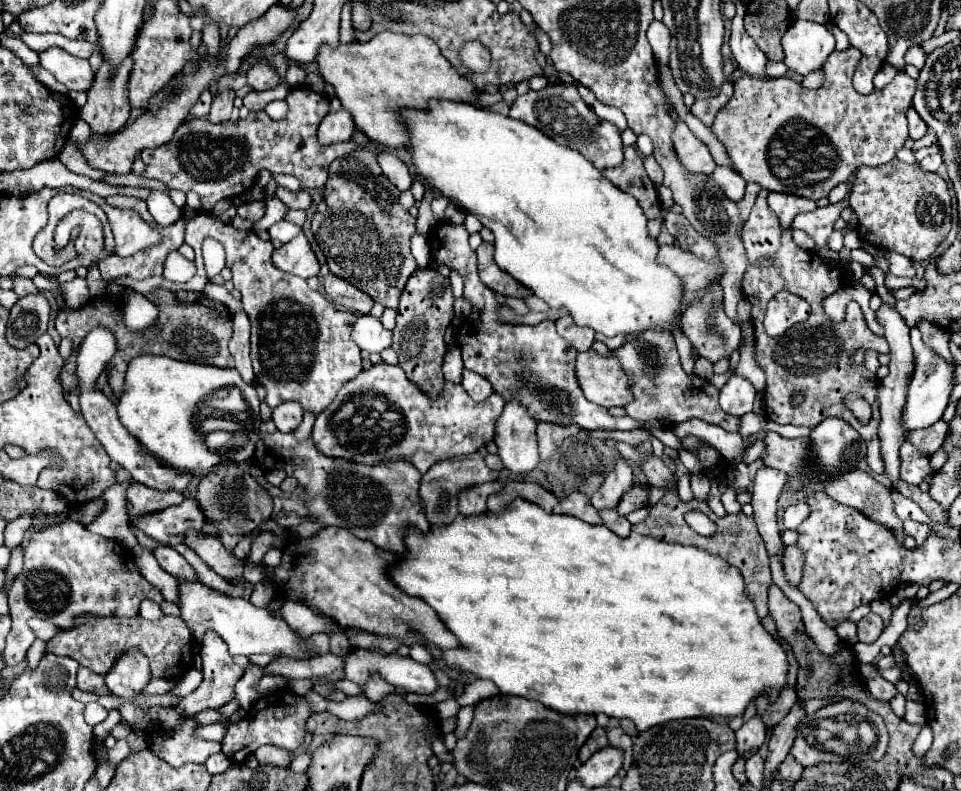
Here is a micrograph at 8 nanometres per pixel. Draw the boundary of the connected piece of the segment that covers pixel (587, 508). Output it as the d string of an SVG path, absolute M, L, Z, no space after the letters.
M575 491L571 493L569 497L561 499L555 507L553 507L553 513L561 513L561 515L573 515L585 523L591 523L591 525L601 525L601 517L597 515L597 509L593 509L593 505L589 503L589 497Z

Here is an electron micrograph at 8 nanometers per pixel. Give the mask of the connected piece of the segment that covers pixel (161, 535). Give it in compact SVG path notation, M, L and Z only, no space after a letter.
M185 499L183 503L171 505L163 511L133 517L129 523L155 541L177 545L189 529L201 529L205 525L205 517L195 499Z

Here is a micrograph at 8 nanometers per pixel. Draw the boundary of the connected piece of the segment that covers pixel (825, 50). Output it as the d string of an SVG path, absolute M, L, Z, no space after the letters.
M793 19L783 35L785 65L799 75L821 69L833 49L835 37L825 25L815 21Z

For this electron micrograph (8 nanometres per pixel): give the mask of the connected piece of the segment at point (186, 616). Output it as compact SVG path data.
M179 579L179 609L183 621L189 625L197 643L201 643L207 629L219 633L225 643L229 645L231 655L253 655L253 653L267 653L267 655L287 655L287 657L307 657L307 647L299 645L299 635L283 621L267 613L265 609L253 607L245 599L233 599L227 593L215 591L201 581L181 581Z

